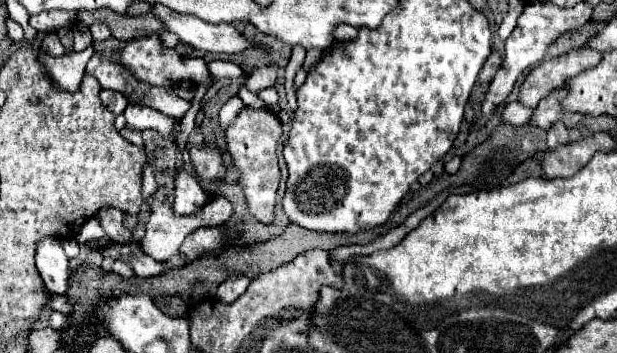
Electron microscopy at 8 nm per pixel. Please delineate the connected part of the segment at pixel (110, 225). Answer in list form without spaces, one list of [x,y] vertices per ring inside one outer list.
[[[101,209],[95,219],[103,225],[105,233],[117,241],[117,243],[131,243],[133,241],[133,233],[129,229],[123,227],[123,213],[117,209]]]

